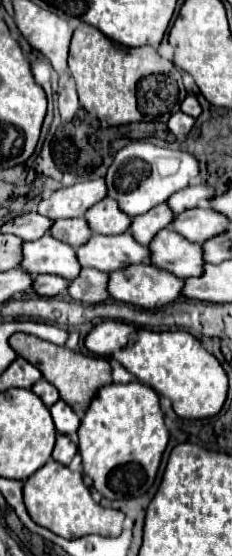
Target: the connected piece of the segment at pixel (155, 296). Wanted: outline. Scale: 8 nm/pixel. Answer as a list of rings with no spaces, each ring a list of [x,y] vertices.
[[[134,265],[126,271],[112,271],[108,293],[112,299],[142,309],[156,309],[180,295],[184,281],[152,265]]]

